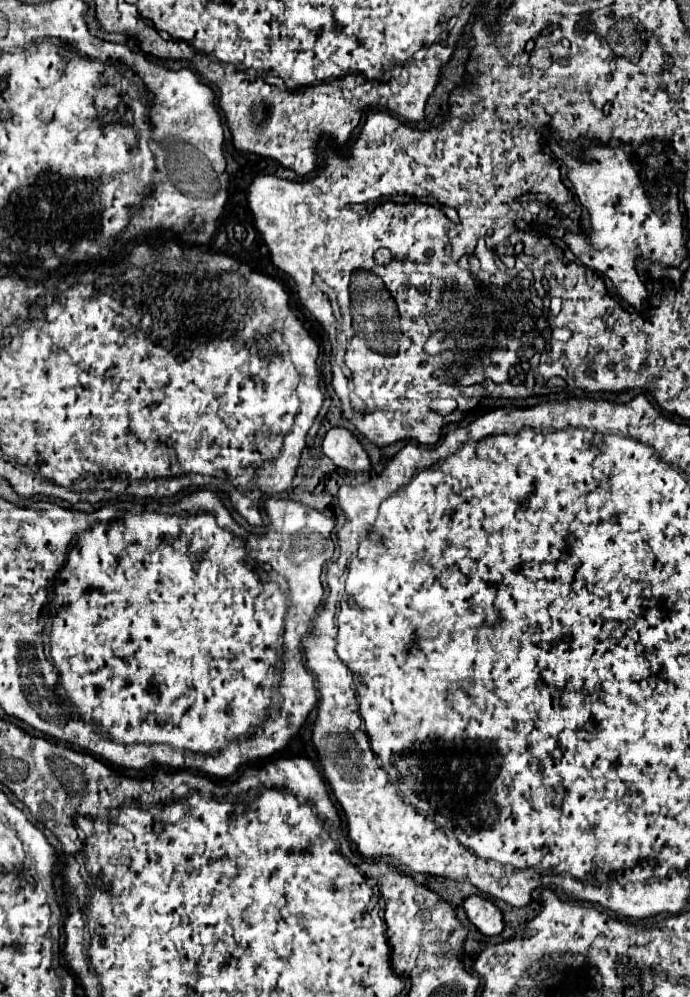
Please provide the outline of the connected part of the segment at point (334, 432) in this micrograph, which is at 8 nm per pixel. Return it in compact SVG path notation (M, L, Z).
M332 428L322 440L322 452L340 468L350 472L370 472L370 458L362 444L346 428Z

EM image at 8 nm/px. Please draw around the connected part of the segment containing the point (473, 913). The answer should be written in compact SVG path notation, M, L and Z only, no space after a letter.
M470 896L464 900L464 910L468 914L468 920L484 934L494 936L504 930L502 912L500 908L482 896Z

